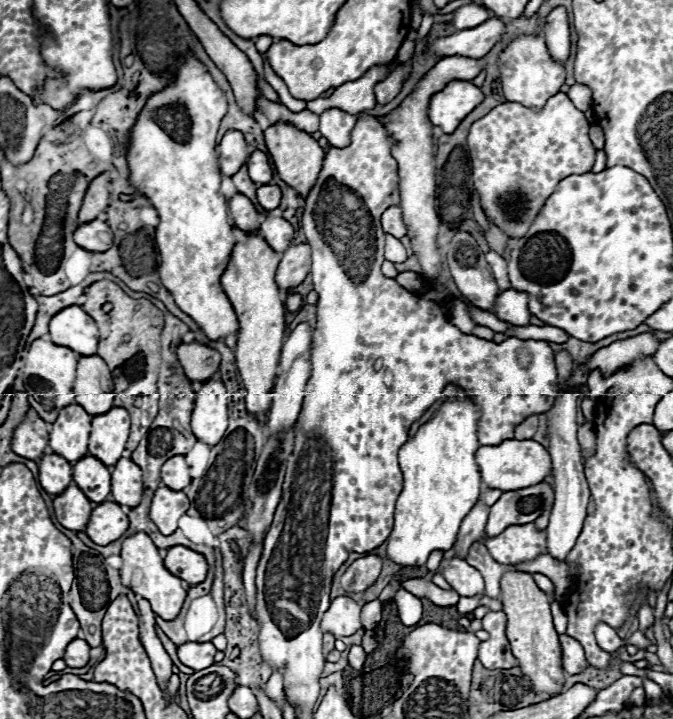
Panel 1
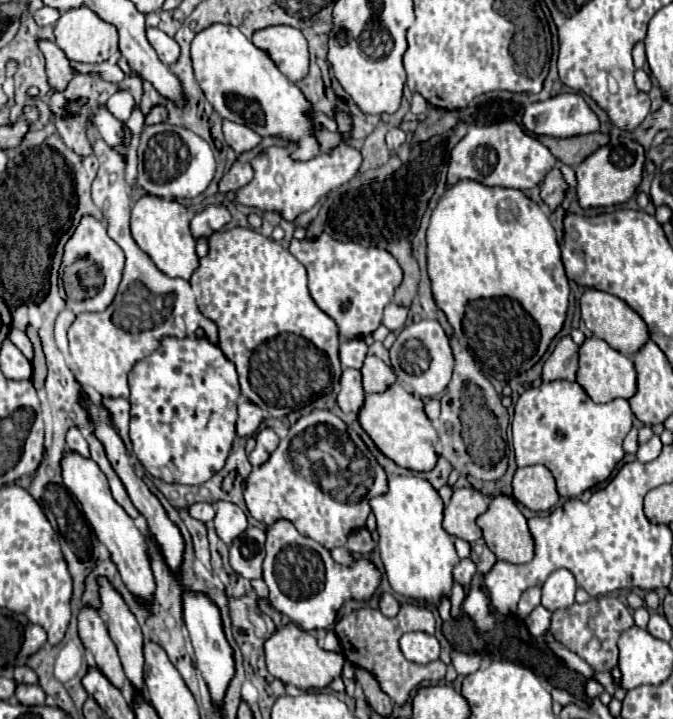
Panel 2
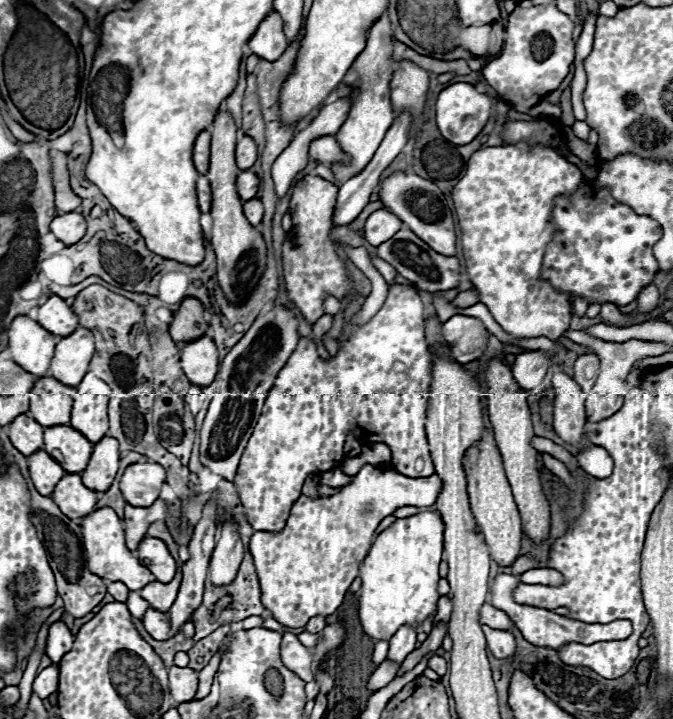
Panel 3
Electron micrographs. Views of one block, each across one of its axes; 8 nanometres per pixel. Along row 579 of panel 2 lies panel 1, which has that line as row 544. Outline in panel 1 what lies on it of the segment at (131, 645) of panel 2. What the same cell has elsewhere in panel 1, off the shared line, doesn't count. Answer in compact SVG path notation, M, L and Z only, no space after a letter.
M104 500L96 508L92 508L88 524L86 524L86 534L92 538L96 544L110 544L118 540L128 528L128 516L122 512L120 504Z

